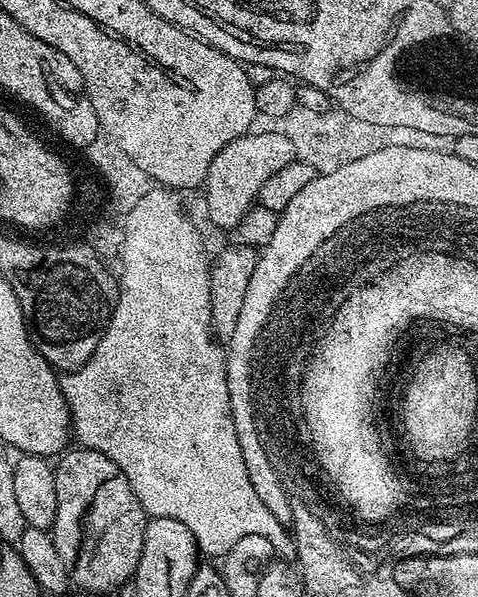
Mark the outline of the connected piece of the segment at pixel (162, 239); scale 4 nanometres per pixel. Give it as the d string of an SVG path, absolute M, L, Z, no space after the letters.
M138 209L133 210L133 216L129 219L129 228L126 232L126 242L129 243L131 250L137 251L140 256L130 255L127 259L127 271L124 274L124 281L118 290L118 302L114 305L114 314L111 315L110 321L106 324L106 329L100 334L100 343L96 343L96 351L92 351L92 355L88 359L88 363L84 363L79 369L74 369L71 373L65 374L61 378L60 384L62 386L62 394L66 400L66 405L70 408L70 427L72 430L72 437L81 448L91 449L92 451L102 452L112 459L116 466L120 467L124 475L127 476L128 483L131 484L131 489L136 493L137 499L143 505L144 511L150 517L163 517L164 519L180 519L180 523L184 523L184 527L188 527L188 531L192 531L192 535L196 539L199 550L203 554L206 553L210 557L218 557L217 559L225 558L228 551L232 551L232 547L236 547L236 543L240 543L240 539L248 539L248 535L260 535L260 539L270 548L275 549L279 553L277 555L283 562L290 563L295 560L294 539L291 530L287 526L282 525L272 511L268 511L268 507L264 507L264 502L256 495L255 489L252 488L252 483L248 483L248 470L244 468L244 455L240 455L240 439L236 439L236 427L230 418L230 404L228 403L228 381L226 379L226 358L224 356L224 349L218 341L215 340L212 328L210 325L210 311L209 311L209 277L211 262L206 261L206 253L202 250L202 237L200 229L197 224L192 228L186 229L186 225L182 225L182 221L178 221L178 225L158 225L158 221L154 221L154 225L150 225L150 221L142 221L142 213L138 213Z

